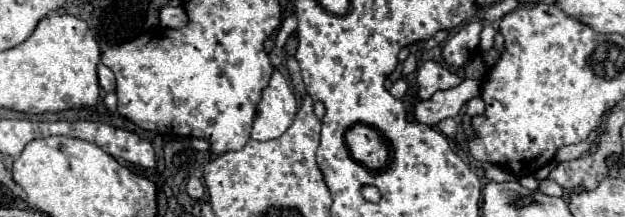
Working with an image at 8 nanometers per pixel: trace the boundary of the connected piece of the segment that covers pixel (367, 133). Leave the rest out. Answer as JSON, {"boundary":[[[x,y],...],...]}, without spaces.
{"boundary":[[[367,125],[351,127],[345,139],[347,139],[347,147],[353,159],[367,165],[369,169],[379,169],[389,157],[387,145],[383,143],[381,135]]]}

